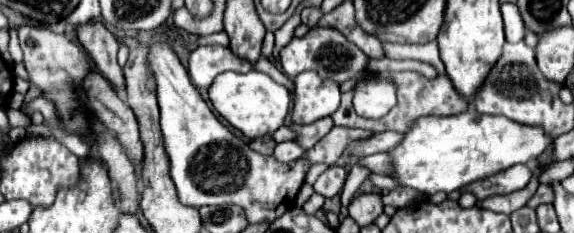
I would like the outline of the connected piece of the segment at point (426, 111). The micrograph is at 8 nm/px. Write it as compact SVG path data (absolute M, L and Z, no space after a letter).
M400 71L400 73L388 73L396 85L398 85L398 105L392 107L392 111L388 115L384 115L382 119L370 121L366 117L356 115L356 111L352 109L352 91L342 95L342 107L338 107L338 111L332 115L336 125L344 125L344 127L362 127L362 129L372 129L374 133L380 131L400 131L406 133L412 127L412 121L426 117L426 115L458 115L468 111L470 105L464 105L464 101L460 101L456 89L452 89L452 81L448 81L448 77L436 77L436 79L426 79L424 75L416 73L416 71Z

